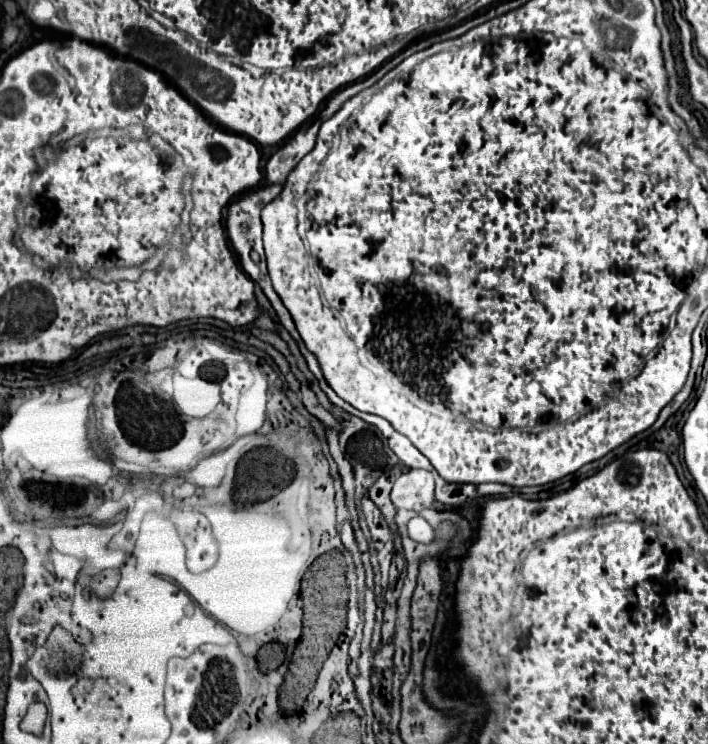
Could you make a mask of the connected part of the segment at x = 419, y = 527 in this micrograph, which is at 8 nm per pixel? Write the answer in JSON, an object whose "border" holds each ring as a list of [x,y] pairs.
{"border":[[[416,516],[416,518],[412,518],[412,520],[408,522],[408,536],[410,536],[414,542],[424,542],[424,544],[428,544],[436,534],[434,534],[434,530],[430,528],[430,524],[428,524],[424,518]]]}

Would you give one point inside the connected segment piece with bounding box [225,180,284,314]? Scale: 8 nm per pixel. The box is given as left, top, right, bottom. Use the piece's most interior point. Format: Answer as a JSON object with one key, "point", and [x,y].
{"point":[243,222]}

